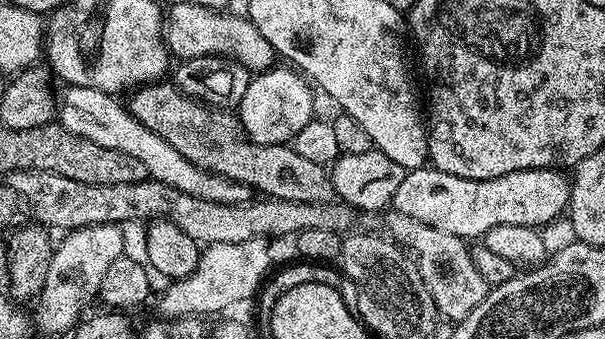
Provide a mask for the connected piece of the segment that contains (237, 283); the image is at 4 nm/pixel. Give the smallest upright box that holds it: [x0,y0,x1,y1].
[160,240,271,320]

